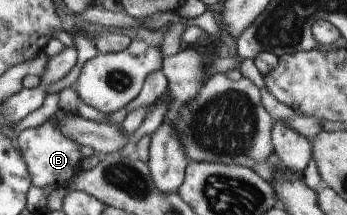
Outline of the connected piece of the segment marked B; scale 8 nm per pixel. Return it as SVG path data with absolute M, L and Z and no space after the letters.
M52 120L44 122L42 126L38 126L37 128L22 130L22 132L18 134L18 138L16 138L16 144L23 154L33 186L42 188L50 186L52 189L66 188L70 180L82 170L81 163L83 157L81 156L80 146L74 143L73 140L65 138L65 135L62 135L61 131L58 131L55 122Z

